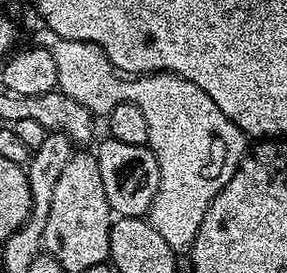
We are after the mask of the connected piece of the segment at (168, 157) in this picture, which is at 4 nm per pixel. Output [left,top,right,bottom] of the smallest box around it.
[35,27,244,254]

